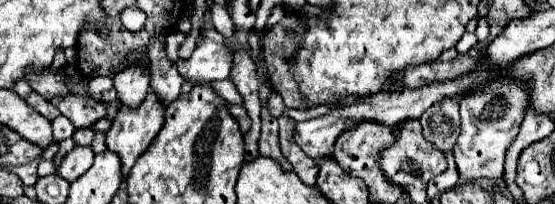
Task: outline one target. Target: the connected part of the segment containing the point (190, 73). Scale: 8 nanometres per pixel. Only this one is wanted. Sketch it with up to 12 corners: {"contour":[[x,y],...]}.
{"contour":[[203,40],[191,58],[177,60],[181,78],[191,86],[225,80],[231,52]]}

